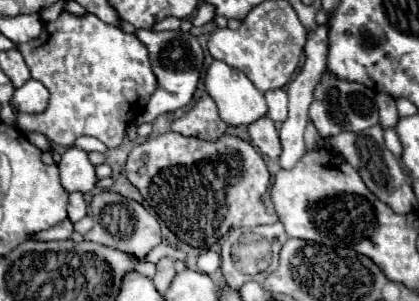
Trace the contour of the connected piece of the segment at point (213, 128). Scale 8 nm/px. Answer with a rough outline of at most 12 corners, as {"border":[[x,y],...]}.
{"border":[[211,96],[173,122],[173,132],[217,140],[227,124]]}

